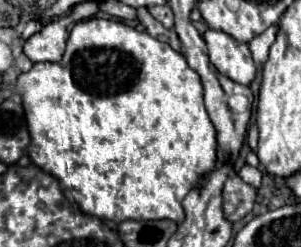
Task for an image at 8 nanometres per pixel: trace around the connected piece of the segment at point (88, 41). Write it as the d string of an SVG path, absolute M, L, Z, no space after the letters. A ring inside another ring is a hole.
M89 18L81 20L73 26L65 54L61 62L45 62L45 64L33 64L33 68L19 76L17 90L23 98L25 118L31 134L29 144L29 156L31 160L41 168L47 170L47 174L55 174L59 178L59 186L69 202L79 204L79 208L85 214L97 216L101 220L113 220L113 222L125 222L125 220L171 220L175 224L183 222L183 198L195 190L201 184L201 178L209 176L215 168L217 160L217 140L215 140L215 128L211 126L211 118L207 118L207 110L203 106L203 86L199 82L199 74L189 68L187 60L175 52L169 44L149 36L147 32L137 32L129 24L121 20L107 20L107 18Z

